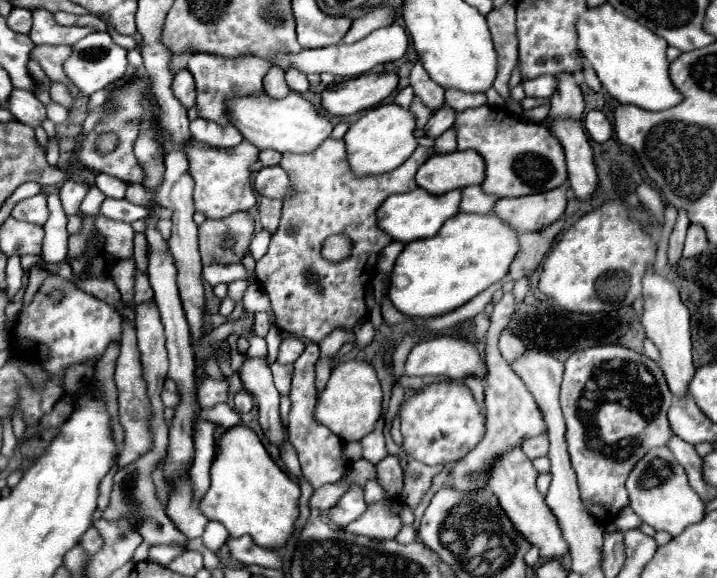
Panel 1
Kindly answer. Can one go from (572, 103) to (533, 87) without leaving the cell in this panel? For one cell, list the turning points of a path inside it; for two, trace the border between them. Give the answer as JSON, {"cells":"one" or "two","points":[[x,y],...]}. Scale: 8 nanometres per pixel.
{"cells":"two","points":[[549,98],[554,94],[554,91],[556,91],[557,81],[555,76]]}

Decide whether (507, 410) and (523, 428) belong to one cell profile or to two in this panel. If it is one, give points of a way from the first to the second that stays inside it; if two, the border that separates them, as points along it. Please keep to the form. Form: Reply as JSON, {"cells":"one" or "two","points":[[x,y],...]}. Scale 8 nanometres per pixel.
{"cells":"one","points":[[513,420]]}

